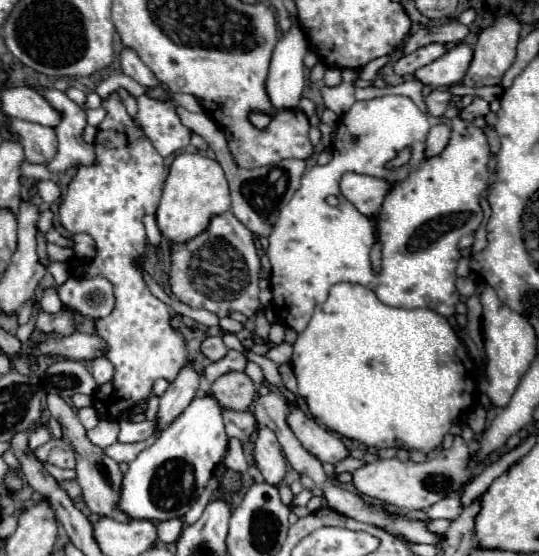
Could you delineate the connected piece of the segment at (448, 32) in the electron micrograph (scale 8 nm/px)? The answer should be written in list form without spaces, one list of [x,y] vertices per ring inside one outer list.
[[[458,20],[430,26],[430,28],[420,28],[416,34],[408,36],[408,40],[404,44],[404,52],[410,54],[410,52],[414,52],[426,44],[432,44],[432,42],[440,42],[440,44],[452,44],[454,42],[454,44],[458,44],[466,38],[468,32],[470,32],[470,28],[460,24]]]

